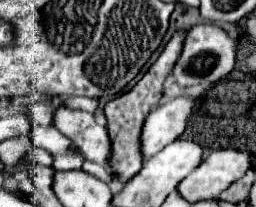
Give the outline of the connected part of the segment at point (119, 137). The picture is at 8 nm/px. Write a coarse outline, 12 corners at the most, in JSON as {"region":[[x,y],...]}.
{"region":[[186,30],[144,78],[104,106],[114,182],[142,168],[140,128],[160,102]]}

